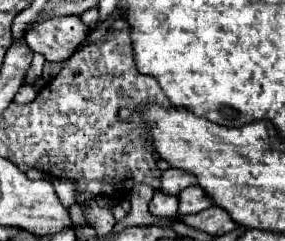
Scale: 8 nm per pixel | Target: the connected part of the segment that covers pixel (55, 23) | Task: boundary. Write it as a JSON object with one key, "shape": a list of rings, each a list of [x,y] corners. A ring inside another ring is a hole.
{"shape":[[[79,16],[49,18],[33,24],[25,32],[25,40],[33,52],[45,56],[47,62],[63,62],[77,52],[87,40],[89,26]]]}

